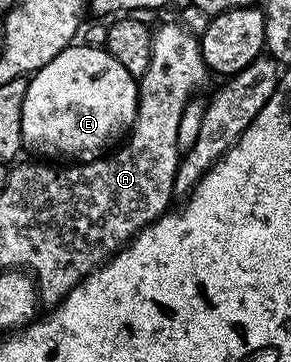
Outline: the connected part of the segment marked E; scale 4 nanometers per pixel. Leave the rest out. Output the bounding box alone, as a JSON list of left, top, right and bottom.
[23,46,139,163]

